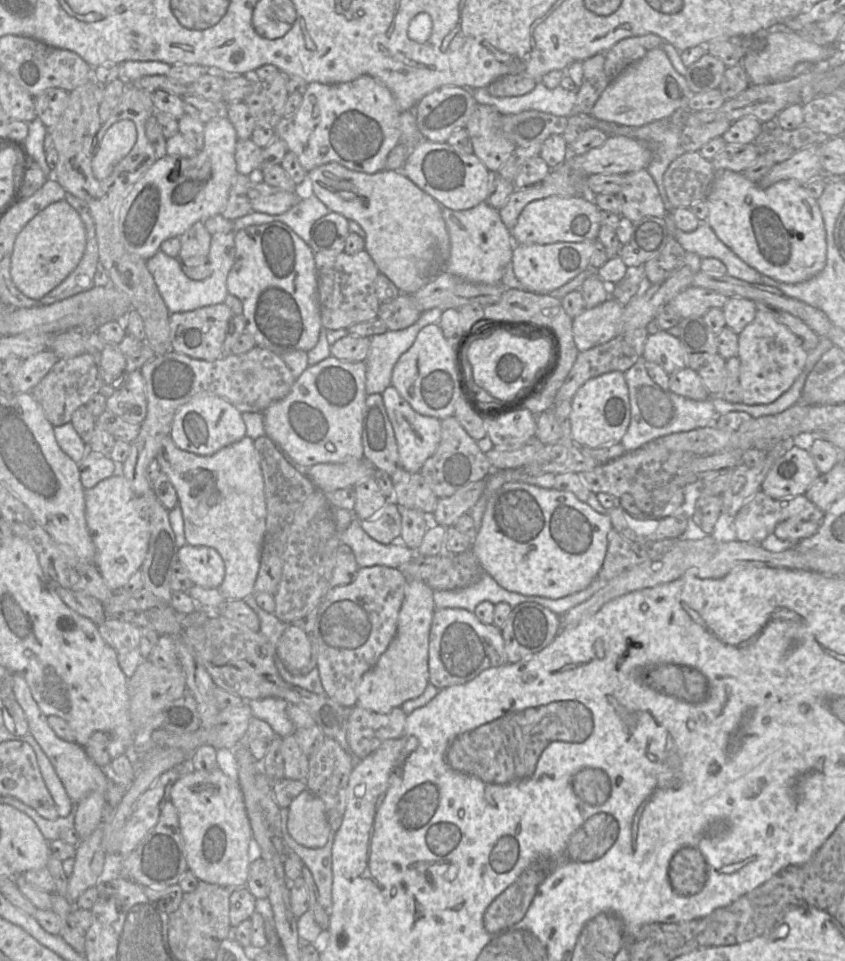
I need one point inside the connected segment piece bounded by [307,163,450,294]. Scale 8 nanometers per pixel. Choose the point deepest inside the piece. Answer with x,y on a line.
405,234

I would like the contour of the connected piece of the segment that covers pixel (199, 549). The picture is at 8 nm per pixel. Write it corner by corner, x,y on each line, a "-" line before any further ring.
183,545
179,562
191,581
200,587
218,588
225,576
225,564
219,552
208,546

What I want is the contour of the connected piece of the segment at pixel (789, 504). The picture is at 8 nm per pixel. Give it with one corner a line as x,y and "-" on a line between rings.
759,491
733,517
733,525
737,535
736,540
760,544
769,536
774,535
776,526
782,521
802,519
820,523
823,516
824,513
805,495
798,495
789,499
774,499

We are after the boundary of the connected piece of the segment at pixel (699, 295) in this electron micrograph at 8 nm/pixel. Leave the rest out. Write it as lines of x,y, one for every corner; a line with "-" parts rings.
689,287
674,297
669,305
682,318
700,318
712,308
722,309
727,302
725,295
707,288

